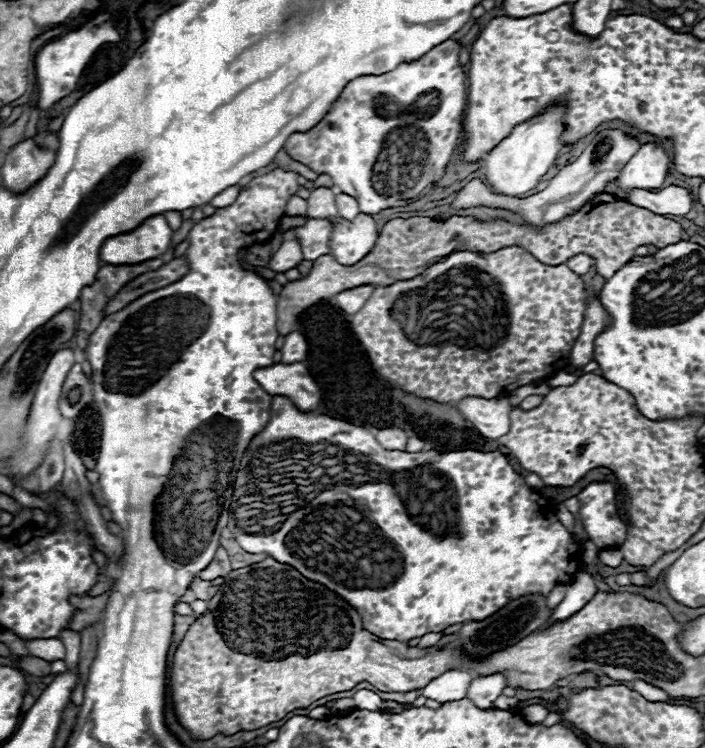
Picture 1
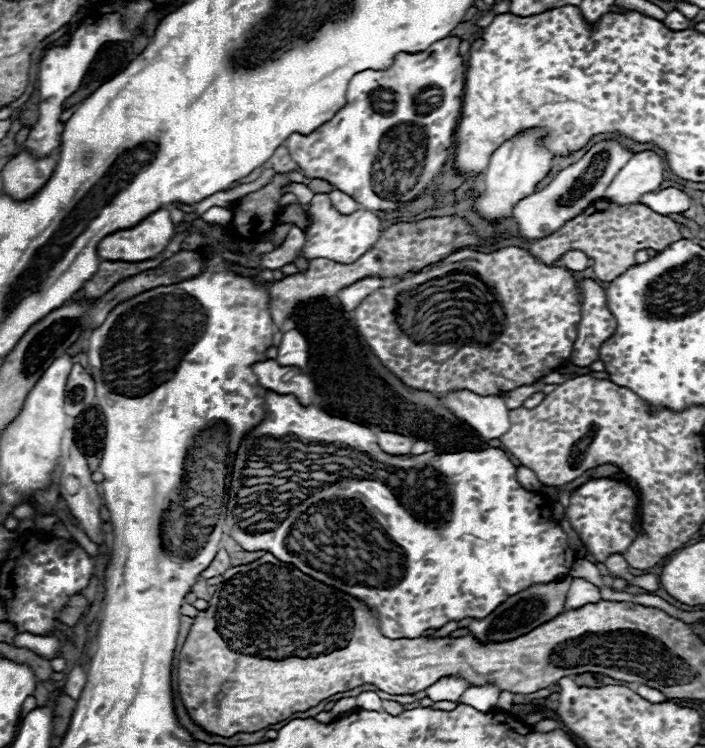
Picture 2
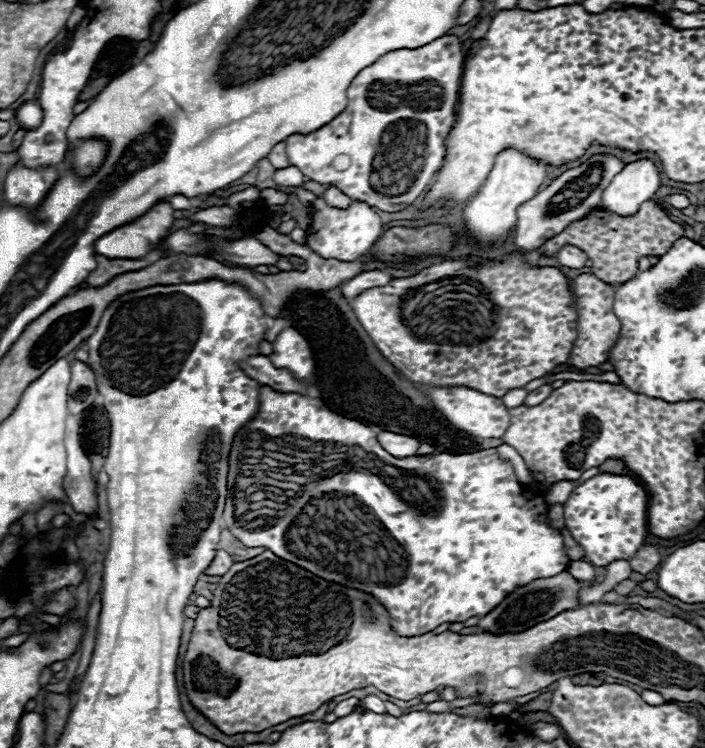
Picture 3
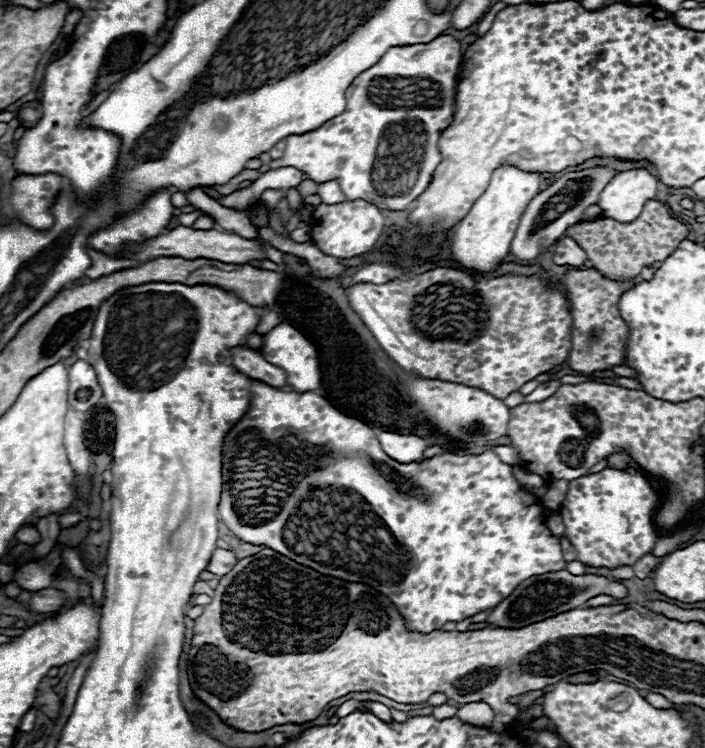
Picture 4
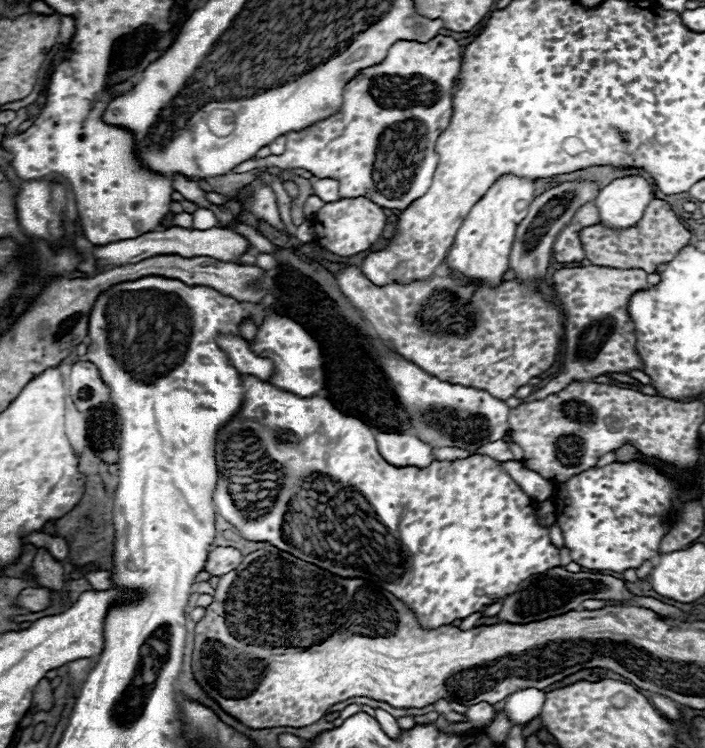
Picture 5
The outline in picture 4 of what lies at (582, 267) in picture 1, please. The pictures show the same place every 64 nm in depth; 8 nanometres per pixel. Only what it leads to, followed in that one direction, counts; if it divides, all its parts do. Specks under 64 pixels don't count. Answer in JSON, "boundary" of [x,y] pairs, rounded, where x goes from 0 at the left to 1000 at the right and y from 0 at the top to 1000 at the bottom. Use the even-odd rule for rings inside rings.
{"boundary":[[[800,316],[789,329],[786,329],[786,350],[789,353],[806,353],[806,356],[826,356],[831,350],[831,337],[820,329],[817,321],[809,316]]]}

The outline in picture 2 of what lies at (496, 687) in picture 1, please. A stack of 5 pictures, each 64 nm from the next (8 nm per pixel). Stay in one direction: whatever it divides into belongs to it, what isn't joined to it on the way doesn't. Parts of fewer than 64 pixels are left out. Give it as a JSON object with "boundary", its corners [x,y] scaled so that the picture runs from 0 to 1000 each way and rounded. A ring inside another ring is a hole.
{"boundary":[[[692,914],[692,917],[678,917],[678,920],[664,920],[652,933],[650,941],[664,941],[675,949],[684,952],[695,952],[706,939],[706,922],[704,917]]]}

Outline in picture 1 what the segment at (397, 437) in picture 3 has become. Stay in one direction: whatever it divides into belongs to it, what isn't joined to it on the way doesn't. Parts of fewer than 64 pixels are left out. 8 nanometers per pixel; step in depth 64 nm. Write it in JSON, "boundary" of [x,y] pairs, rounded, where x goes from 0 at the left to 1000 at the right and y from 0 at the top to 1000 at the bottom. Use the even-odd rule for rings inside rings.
{"boundary":[[[542,572],[533,575],[530,583],[539,591],[539,596],[548,602],[576,602],[579,583],[567,572]]]}

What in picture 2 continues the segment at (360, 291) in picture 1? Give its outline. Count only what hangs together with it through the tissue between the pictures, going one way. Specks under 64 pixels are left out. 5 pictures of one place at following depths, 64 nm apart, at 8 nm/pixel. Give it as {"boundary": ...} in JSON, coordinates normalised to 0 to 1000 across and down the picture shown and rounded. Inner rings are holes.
{"boundary":[[[522,369],[522,372],[513,372],[508,377],[502,377],[499,382],[491,382],[479,390],[479,401],[485,404],[485,409],[491,414],[502,414],[525,390],[530,390],[533,385],[545,382],[545,372],[536,372],[536,369]]]}

